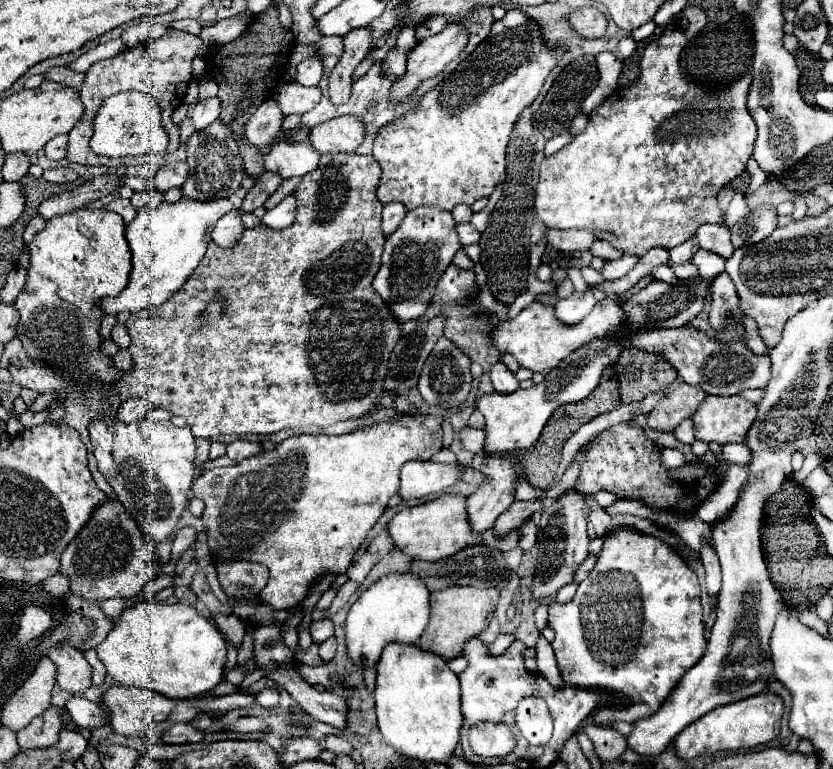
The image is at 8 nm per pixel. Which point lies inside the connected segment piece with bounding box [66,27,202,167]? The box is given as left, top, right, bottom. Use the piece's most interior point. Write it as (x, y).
(162, 68)

